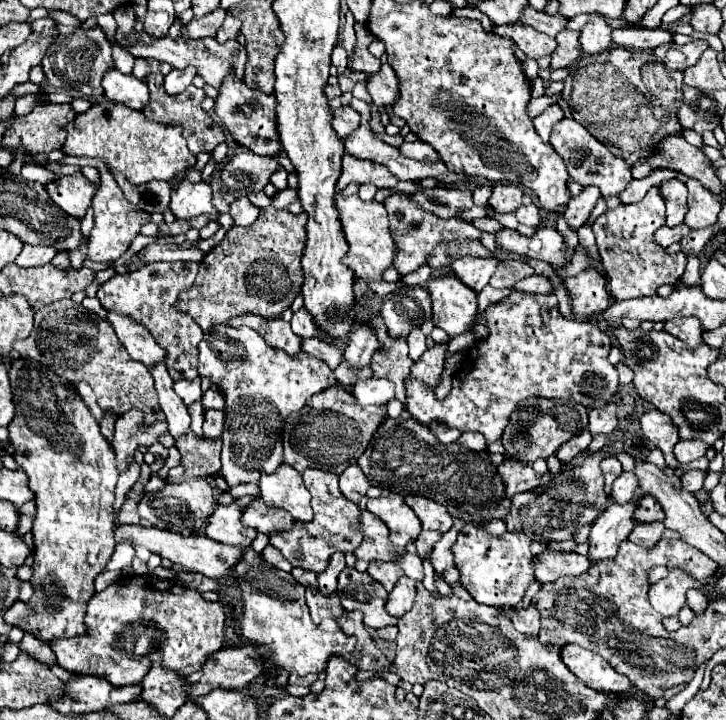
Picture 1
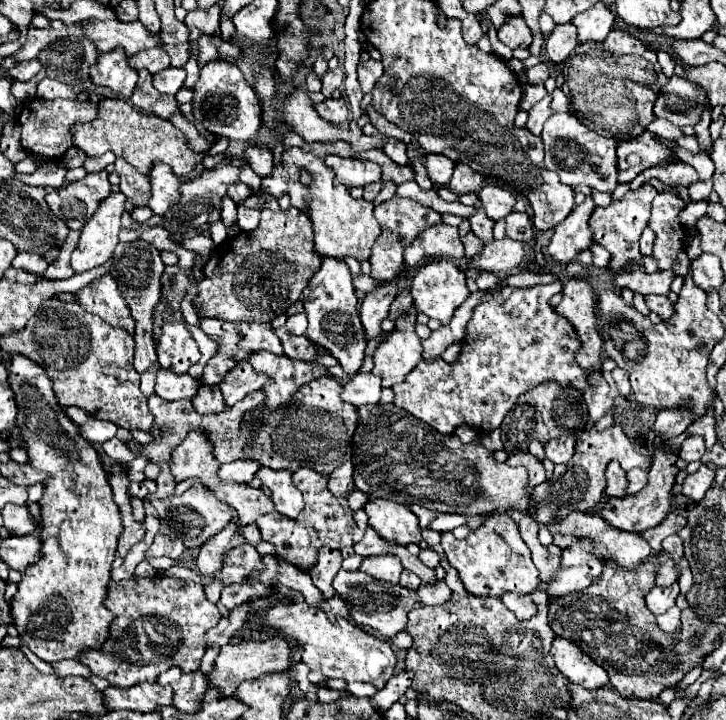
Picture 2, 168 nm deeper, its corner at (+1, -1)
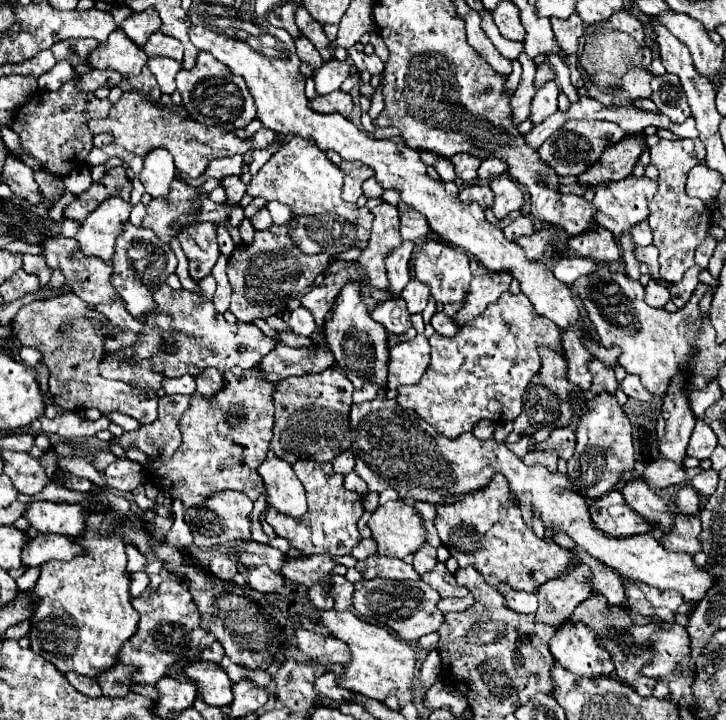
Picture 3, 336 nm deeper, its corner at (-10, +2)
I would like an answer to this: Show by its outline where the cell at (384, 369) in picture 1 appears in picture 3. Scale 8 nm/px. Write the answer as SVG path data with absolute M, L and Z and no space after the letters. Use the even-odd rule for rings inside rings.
M424 334L390 348L388 388L416 384L430 366L430 344Z

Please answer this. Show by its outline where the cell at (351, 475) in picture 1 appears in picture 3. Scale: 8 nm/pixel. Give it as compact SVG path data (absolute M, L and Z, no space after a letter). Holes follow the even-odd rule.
M350 450L338 454L338 456L332 460L332 466L334 466L334 470L340 472L340 474L352 472L352 470L354 470L354 454L352 454Z

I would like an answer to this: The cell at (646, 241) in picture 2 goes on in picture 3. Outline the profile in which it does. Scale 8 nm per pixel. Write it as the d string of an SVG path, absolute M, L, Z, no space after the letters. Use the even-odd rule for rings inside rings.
M646 222L636 224L636 226L630 230L630 234L632 234L632 238L634 238L634 242L636 242L638 246L648 246L648 244L652 244L652 230L648 228Z

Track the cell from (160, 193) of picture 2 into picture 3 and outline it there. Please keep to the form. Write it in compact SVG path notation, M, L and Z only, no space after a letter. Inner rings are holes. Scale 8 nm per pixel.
M154 148L144 156L144 168L140 172L140 180L152 198L168 196L170 182L174 178L176 178L176 168L172 154L168 154L168 150Z

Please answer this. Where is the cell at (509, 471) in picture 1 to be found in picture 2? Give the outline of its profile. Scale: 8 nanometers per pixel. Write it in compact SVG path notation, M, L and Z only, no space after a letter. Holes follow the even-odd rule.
M515 453L515 455L509 455L507 465L511 465L511 467L523 465L529 471L529 487L535 487L535 485L539 485L539 483L545 481L543 463L537 461L531 453Z

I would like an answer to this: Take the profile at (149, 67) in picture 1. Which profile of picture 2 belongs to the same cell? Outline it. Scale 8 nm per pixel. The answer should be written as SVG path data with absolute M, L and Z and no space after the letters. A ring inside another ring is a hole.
M155 47L155 49L149 49L149 51L139 51L137 55L133 55L129 59L129 65L139 71L139 69L147 69L151 73L157 73L161 69L167 69L169 67L169 55L165 49L161 47Z

